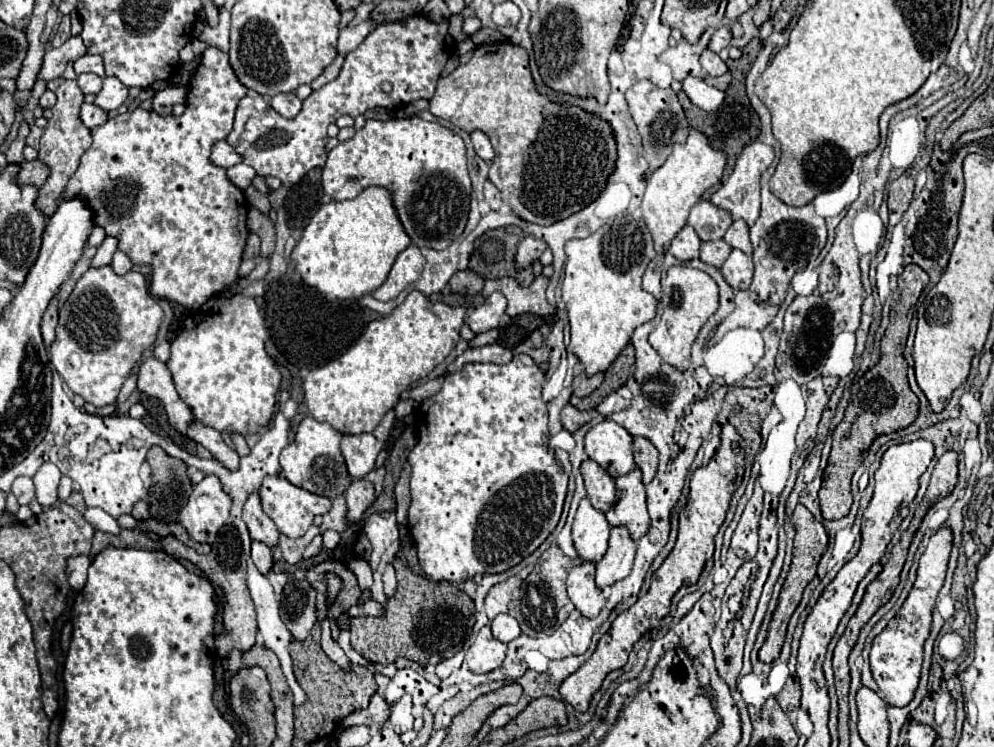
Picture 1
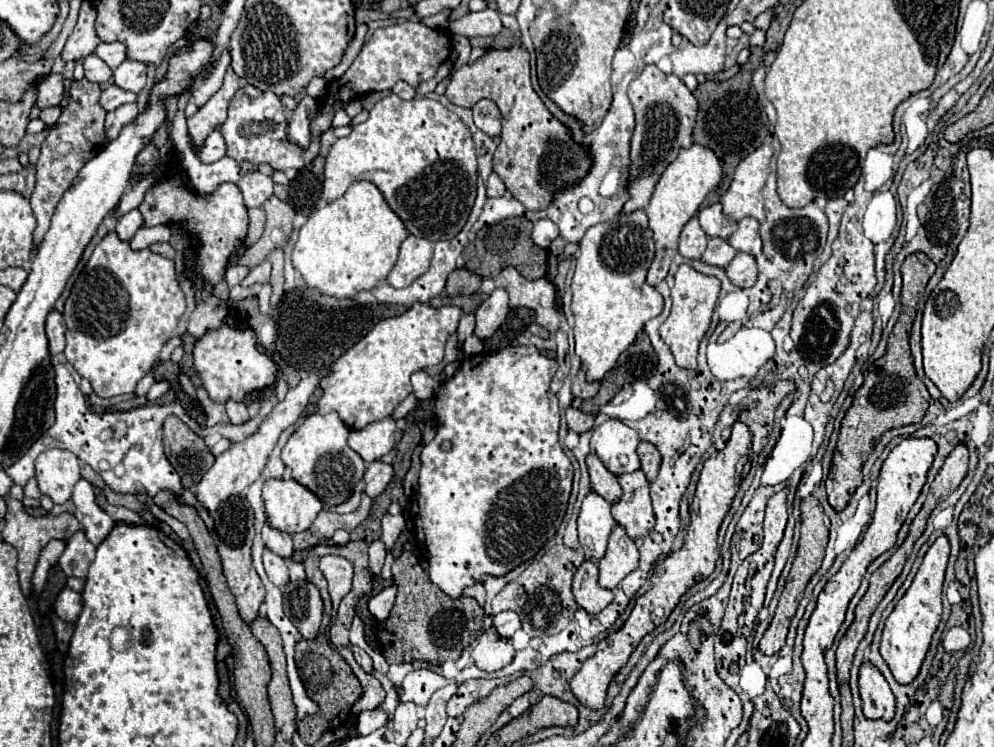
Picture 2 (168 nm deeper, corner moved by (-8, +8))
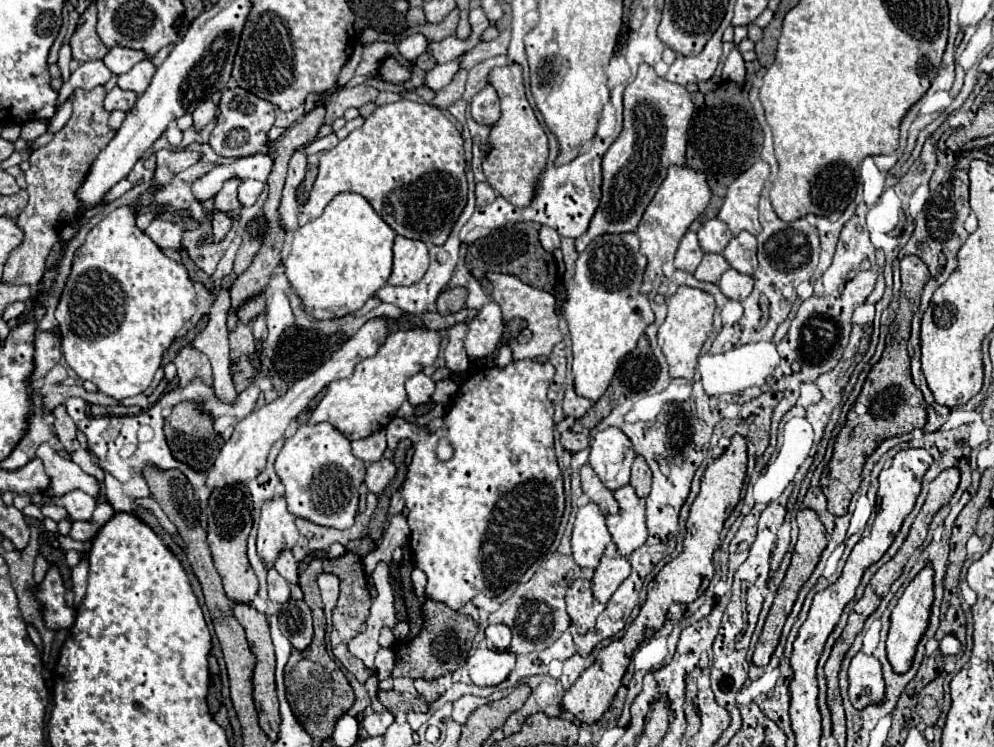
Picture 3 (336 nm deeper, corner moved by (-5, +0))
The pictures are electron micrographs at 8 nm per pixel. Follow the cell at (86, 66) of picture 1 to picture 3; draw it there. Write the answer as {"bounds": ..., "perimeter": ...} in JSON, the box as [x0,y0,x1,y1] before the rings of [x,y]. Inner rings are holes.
{"bounds":[102,47,146,75],"perimeter":[[[112,47],[102,61],[114,75],[122,75],[122,73],[128,73],[142,59],[146,59],[142,51],[134,51],[126,47]]]}

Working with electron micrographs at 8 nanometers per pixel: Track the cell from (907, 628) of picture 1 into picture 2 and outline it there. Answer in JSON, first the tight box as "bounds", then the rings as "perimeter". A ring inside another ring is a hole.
{"bounds":[881,535,949,685],"perimeter":[[[941,535],[931,545],[927,555],[923,557],[921,567],[919,567],[911,587],[899,599],[899,603],[895,605],[895,609],[891,611],[891,615],[885,621],[883,639],[881,639],[881,655],[887,661],[893,677],[901,685],[911,683],[917,677],[919,667],[925,659],[925,653],[929,649],[931,637],[939,627],[939,621],[941,621],[941,587],[943,587],[947,557],[949,557],[949,541],[947,541],[947,537]]]}

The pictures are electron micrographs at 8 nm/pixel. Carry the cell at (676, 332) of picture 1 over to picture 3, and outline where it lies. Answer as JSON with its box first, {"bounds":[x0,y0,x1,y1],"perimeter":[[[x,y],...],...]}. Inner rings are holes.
{"bounds":[658,287,714,379],"perimeter":[[[678,287],[678,291],[668,299],[668,317],[658,329],[658,345],[668,359],[670,377],[692,379],[700,349],[710,335],[712,329],[712,315],[714,315],[714,297],[702,289],[694,287]]]}

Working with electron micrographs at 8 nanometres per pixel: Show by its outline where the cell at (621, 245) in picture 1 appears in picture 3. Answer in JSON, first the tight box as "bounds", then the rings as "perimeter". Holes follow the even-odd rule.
{"bounds":[564,233,654,401],"perimeter":[[[614,233],[614,235],[600,235],[596,237],[578,257],[576,261],[576,275],[574,275],[574,289],[568,291],[564,317],[572,337],[572,351],[574,351],[574,387],[576,393],[596,401],[602,397],[606,387],[612,381],[612,375],[618,367],[618,361],[628,355],[638,339],[642,337],[644,329],[654,321],[654,313],[650,309],[650,301],[646,295],[640,293],[642,275],[646,269],[646,257],[640,253],[640,239],[636,233]]]}

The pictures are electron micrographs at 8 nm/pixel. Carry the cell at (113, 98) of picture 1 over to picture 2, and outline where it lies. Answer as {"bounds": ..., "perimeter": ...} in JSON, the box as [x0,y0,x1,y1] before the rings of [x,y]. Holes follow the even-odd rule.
{"bounds":[113,59,147,93],"perimeter":[[[127,59],[115,69],[113,79],[115,79],[115,85],[119,85],[121,89],[139,93],[147,81],[147,65],[133,61],[133,59]]]}

